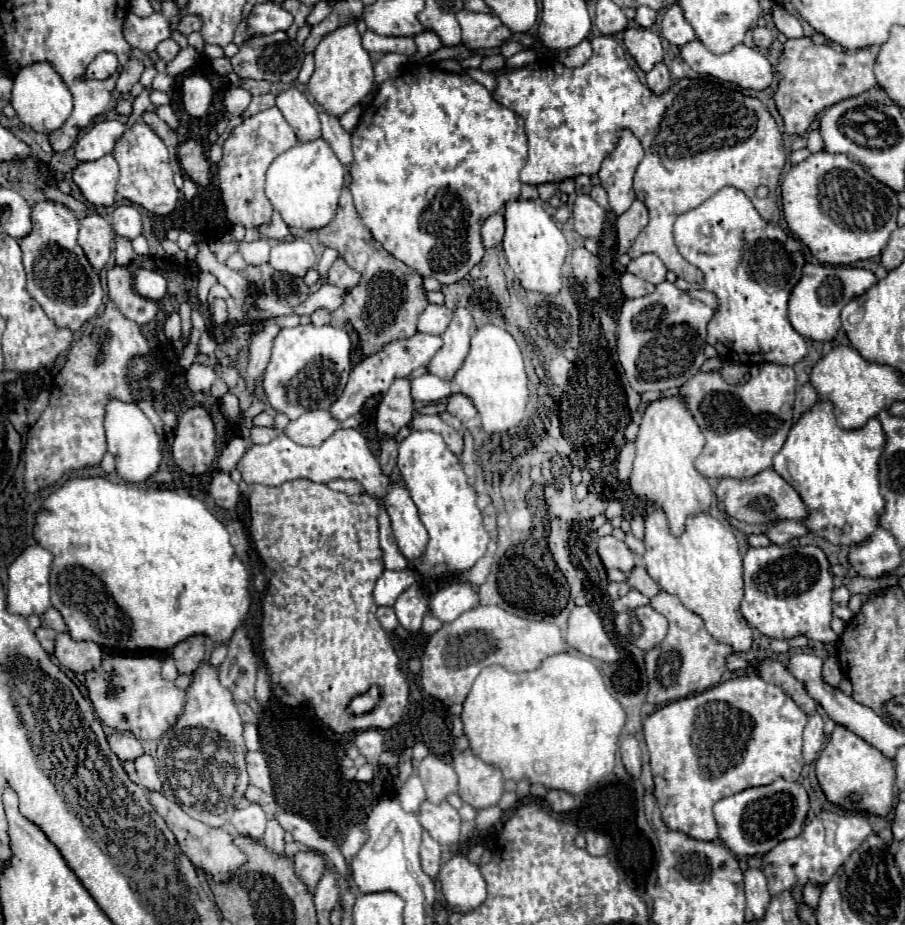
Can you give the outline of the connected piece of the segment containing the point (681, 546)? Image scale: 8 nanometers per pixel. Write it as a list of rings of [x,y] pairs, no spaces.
[[[650,505],[646,511],[644,555],[648,575],[666,591],[676,595],[690,611],[698,613],[706,629],[718,641],[728,643],[734,651],[748,651],[752,647],[752,631],[740,613],[742,601],[742,555],[738,541],[730,529],[710,513],[696,513],[686,519],[682,535],[670,533],[670,523],[662,507]]]

